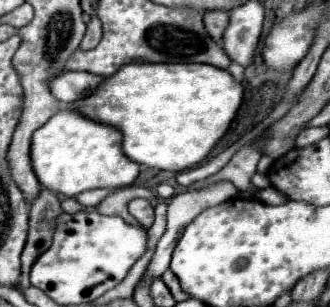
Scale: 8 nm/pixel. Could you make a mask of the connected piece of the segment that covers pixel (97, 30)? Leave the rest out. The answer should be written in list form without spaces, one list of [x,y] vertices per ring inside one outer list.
[[[92,17],[90,23],[88,23],[88,29],[86,29],[86,35],[84,35],[82,43],[80,43],[80,49],[84,49],[84,51],[94,49],[100,43],[100,37],[102,37],[102,25],[100,25],[100,21],[96,17]]]

